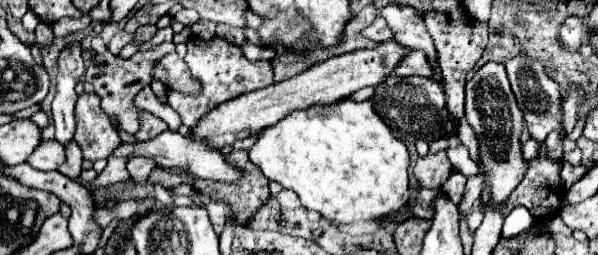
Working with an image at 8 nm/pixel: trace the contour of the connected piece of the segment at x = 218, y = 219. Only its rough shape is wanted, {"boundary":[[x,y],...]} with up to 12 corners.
{"boundary":[[213,201],[207,205],[217,237],[225,227],[227,209]]}

